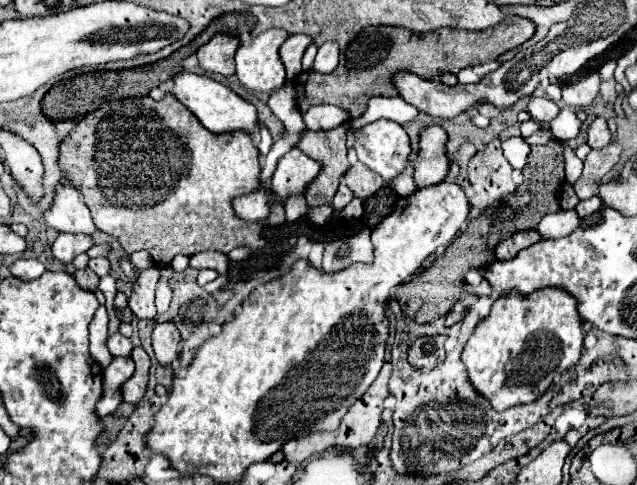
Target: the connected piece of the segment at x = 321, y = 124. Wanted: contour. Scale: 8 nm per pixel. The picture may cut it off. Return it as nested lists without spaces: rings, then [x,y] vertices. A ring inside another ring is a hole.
[[[322,104],[322,106],[312,106],[302,118],[308,130],[330,130],[348,120],[348,114],[338,106]]]

